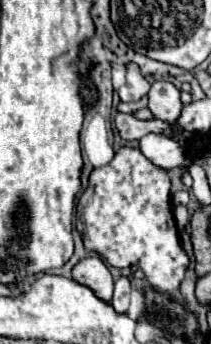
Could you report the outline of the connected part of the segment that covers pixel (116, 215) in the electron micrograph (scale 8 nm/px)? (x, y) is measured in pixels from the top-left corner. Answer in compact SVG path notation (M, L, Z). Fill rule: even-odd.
M123 147L111 163L93 169L89 187L77 201L77 213L85 225L75 227L85 247L101 255L111 267L125 269L139 265L147 281L175 301L179 283L189 267L189 257L179 241L169 189L169 177L161 167L149 163L139 149Z

